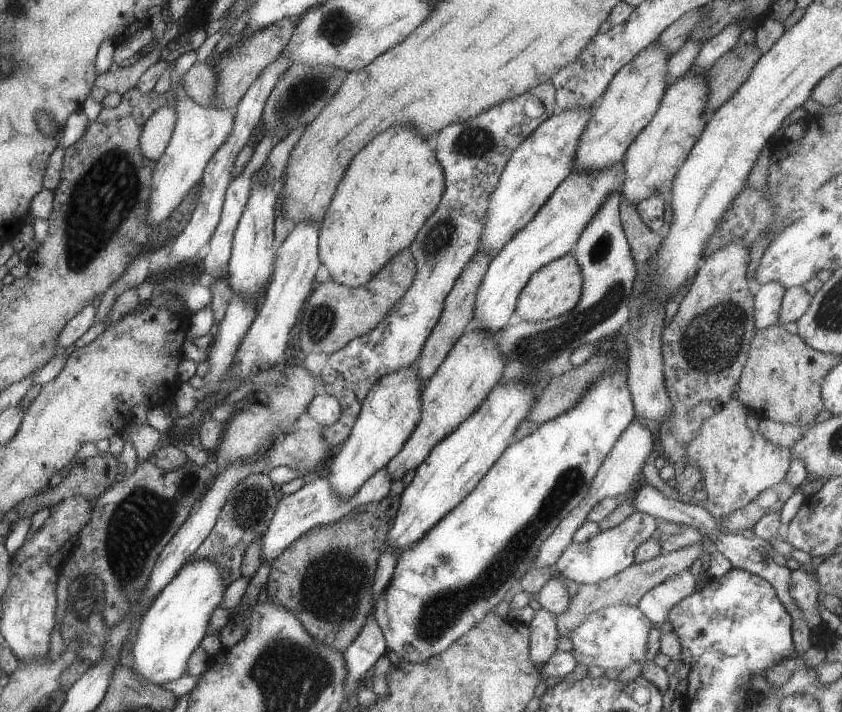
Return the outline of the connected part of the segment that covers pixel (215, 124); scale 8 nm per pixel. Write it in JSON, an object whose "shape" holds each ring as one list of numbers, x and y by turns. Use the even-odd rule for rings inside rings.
{"shape":[[186,96,180,102,176,103,177,120,175,128,164,154,155,161,152,172,152,184,150,188,150,198,148,198,148,224,160,224,166,218,176,211,176,206,186,198,186,194,194,188,203,178,203,171,208,165,208,162,214,157,214,154,220,149,220,146,226,142,226,138,232,133,234,126,234,111,223,108,204,108,199,106]]}

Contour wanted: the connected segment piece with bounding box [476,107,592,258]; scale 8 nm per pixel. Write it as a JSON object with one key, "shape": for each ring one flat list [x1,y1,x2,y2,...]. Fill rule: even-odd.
{"shape":[[591,108,564,110,542,122,532,134,522,142,508,160,496,188,490,194,486,208,486,222,482,230,476,254,498,256,500,250,520,232,548,201,554,190,572,173,574,152,580,144,580,136,592,116]]}

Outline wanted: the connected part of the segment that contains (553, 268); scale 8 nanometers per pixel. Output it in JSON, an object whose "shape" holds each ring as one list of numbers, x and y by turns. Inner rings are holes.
{"shape":[[567,253,545,266,542,266,528,284,522,288,516,304,517,314,523,321,548,321,567,314,576,306,582,296,582,274,575,256]]}

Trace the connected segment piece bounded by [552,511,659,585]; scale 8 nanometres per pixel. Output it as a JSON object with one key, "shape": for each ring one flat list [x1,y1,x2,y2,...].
{"shape":[[635,511,614,528,601,531,584,543,571,543,552,566,555,572,576,584,596,584,623,572,634,563,636,550,658,530,659,520,648,514]]}

